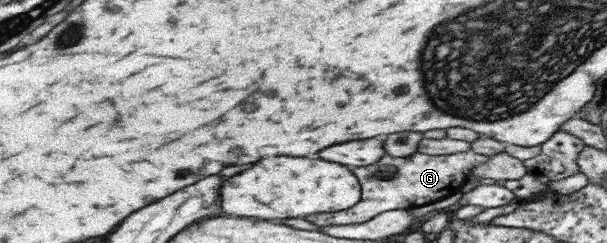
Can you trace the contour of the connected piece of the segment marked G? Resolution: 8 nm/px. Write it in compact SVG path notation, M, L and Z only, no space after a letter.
M474 150L458 152L458 154L446 154L434 156L420 152L406 159L390 157L380 158L376 164L365 167L356 167L352 172L358 176L360 186L364 190L364 200L356 204L356 208L350 208L348 212L334 212L334 214L316 214L306 216L308 222L314 222L318 226L330 226L330 224L362 224L376 218L379 214L400 209L410 209L416 206L430 204L446 196L452 196L460 189L473 170L486 163L489 157L481 155Z

